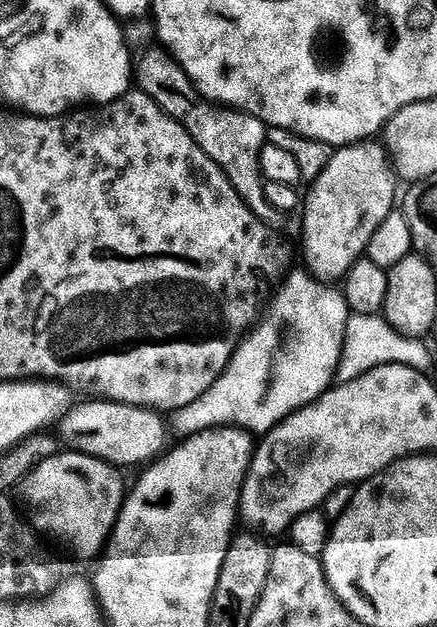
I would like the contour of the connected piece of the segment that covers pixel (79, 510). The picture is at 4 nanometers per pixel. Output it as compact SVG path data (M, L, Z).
M73 450L59 451L57 456L40 461L20 484L27 506L34 511L33 527L71 544L78 556L101 557L122 511L124 488L122 492L122 480L117 474L102 460Z

